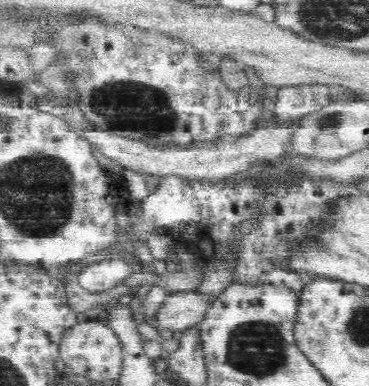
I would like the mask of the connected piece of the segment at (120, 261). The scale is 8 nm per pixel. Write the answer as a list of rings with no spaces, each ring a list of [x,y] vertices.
[[[113,256],[100,262],[88,264],[75,278],[88,291],[106,291],[124,284],[132,275],[132,267],[124,257]]]

